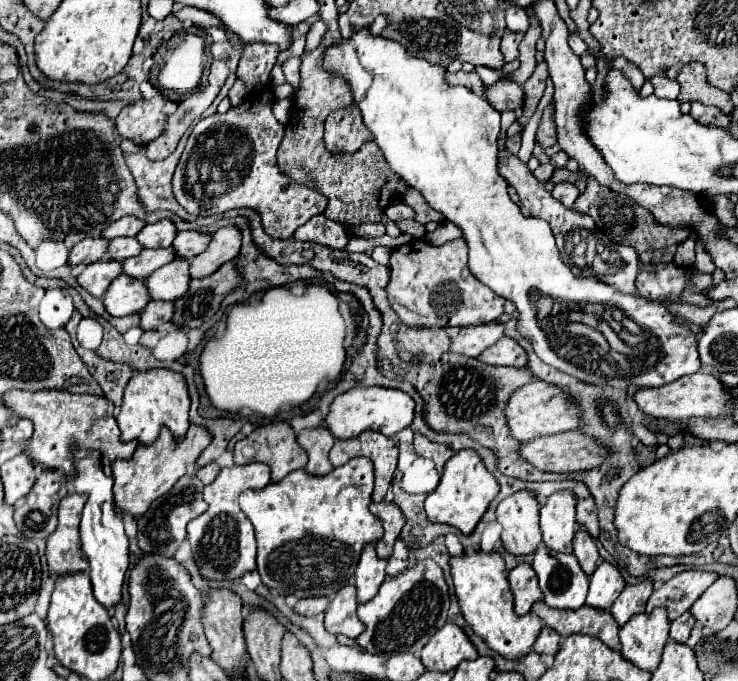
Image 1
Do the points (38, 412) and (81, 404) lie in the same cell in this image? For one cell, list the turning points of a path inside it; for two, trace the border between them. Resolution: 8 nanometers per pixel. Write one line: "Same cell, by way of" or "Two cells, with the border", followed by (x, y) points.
Same cell, by way of (63, 409)

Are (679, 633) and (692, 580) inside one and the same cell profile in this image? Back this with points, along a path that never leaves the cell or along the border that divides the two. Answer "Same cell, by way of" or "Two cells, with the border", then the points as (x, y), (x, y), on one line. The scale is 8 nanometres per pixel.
Two cells, with the border (670, 622), (675, 622), (679, 617), (681, 617), (681, 615), (684, 615), (686, 612), (689, 612)

